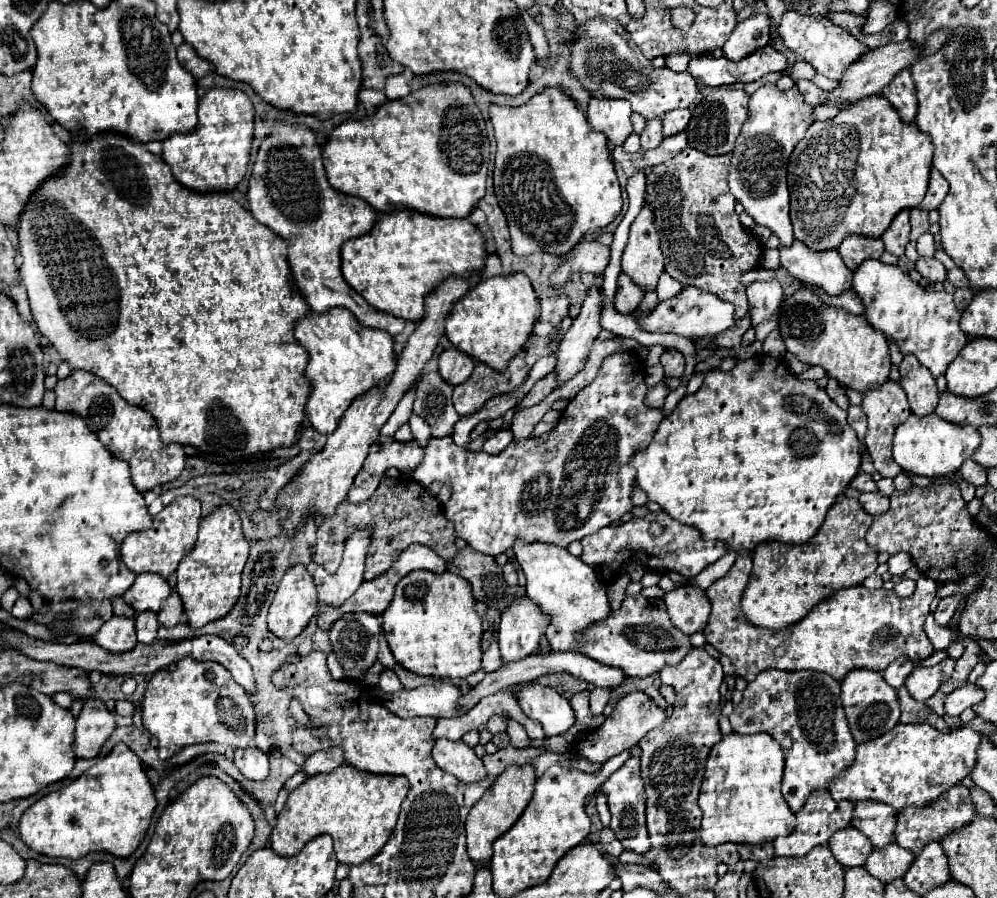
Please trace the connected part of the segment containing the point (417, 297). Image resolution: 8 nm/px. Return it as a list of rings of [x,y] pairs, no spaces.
[[[401,210],[393,214],[379,214],[377,224],[365,236],[349,240],[341,250],[343,260],[343,276],[347,284],[359,292],[375,310],[387,312],[395,318],[419,322],[425,316],[425,296],[431,294],[437,286],[441,286],[449,276],[471,278],[475,272],[483,272],[485,268],[485,238],[477,226],[473,226],[467,218],[429,218],[425,214],[417,214],[413,210]]]

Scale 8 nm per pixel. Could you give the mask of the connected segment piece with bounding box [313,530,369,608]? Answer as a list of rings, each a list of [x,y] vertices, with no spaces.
[[[359,530],[345,542],[345,554],[339,570],[335,574],[328,573],[318,566],[313,574],[319,600],[327,606],[341,606],[347,598],[351,598],[363,582],[363,566],[365,566],[365,550],[369,546],[369,530]]]

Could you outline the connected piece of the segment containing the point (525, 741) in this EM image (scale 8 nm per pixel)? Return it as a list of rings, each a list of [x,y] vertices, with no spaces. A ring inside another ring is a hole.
[[[513,719],[508,720],[507,733],[510,737],[510,744],[518,749],[530,747],[530,739],[524,730],[524,727],[521,726],[518,722]]]

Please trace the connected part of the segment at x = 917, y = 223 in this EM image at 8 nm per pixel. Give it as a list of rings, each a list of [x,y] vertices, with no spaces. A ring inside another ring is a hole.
[[[913,208],[911,210],[911,240],[917,240],[921,234],[929,230],[929,220],[927,220],[927,210]]]

